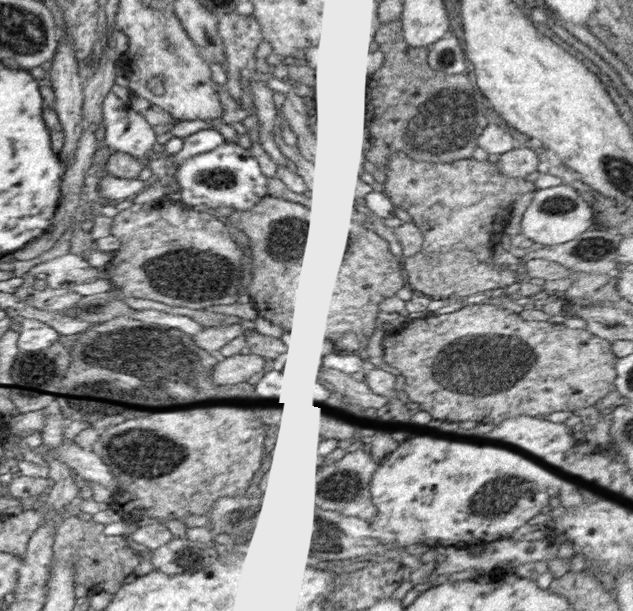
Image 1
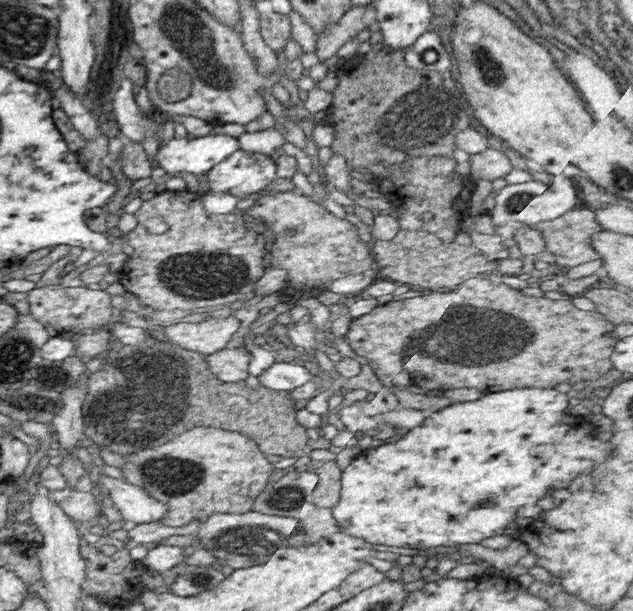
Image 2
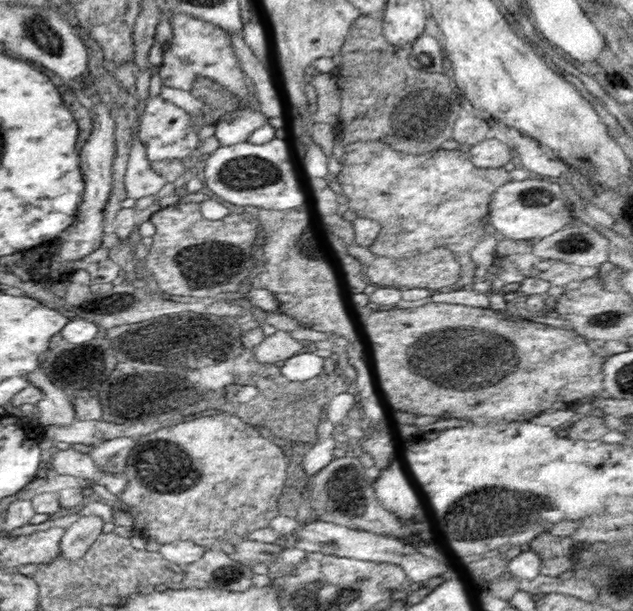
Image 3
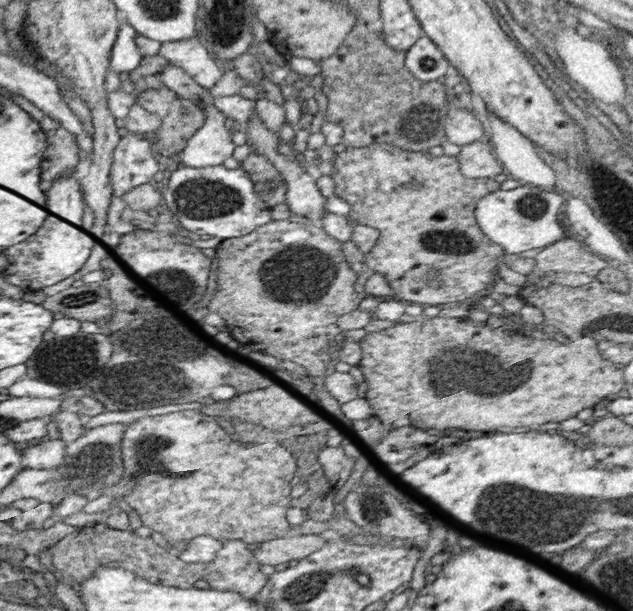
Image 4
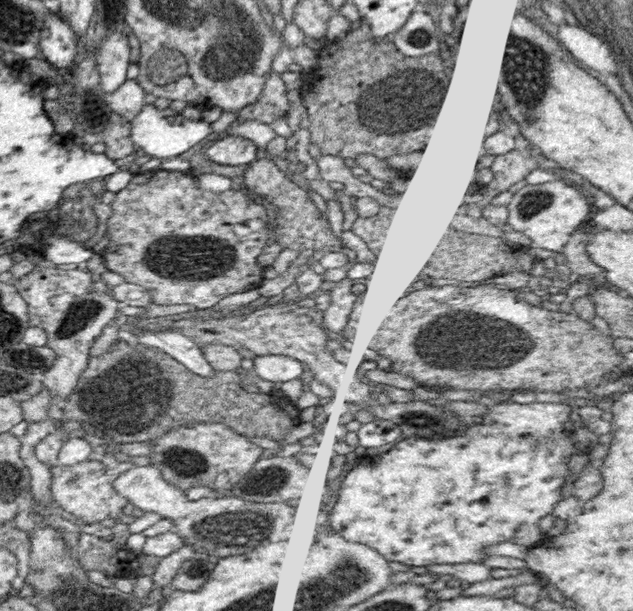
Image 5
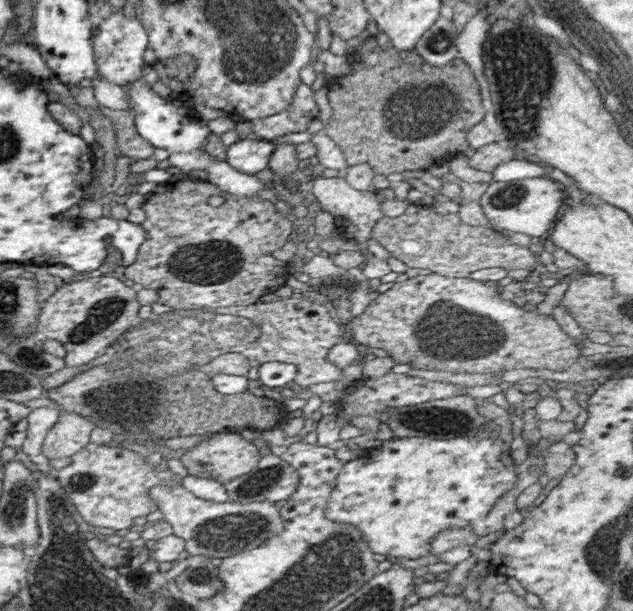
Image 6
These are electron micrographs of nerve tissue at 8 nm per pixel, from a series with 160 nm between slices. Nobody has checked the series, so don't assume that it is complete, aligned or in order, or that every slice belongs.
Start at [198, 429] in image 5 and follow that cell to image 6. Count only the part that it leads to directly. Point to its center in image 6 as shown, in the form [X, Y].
[222, 459]

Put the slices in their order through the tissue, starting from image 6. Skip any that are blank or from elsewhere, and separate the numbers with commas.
6, 5, 2, 1, 3, 4

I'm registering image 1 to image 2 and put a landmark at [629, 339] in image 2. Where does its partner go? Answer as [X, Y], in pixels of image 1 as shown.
[625, 355]

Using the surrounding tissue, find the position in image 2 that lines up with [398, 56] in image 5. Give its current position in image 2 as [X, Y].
[413, 71]

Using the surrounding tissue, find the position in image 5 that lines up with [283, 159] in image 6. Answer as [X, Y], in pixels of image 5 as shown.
[263, 152]

